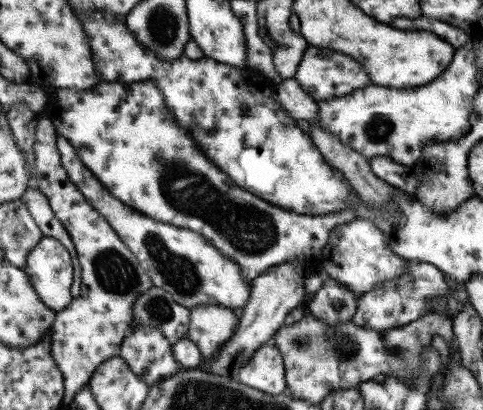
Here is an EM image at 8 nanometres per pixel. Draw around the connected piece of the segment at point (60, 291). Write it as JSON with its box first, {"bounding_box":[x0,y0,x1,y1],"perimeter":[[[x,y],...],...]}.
{"bounding_box":[22,238,73,313],"perimeter":[[[40,238],[36,246],[32,247],[32,250],[26,256],[22,271],[28,276],[34,293],[44,303],[44,307],[48,307],[49,310],[56,313],[63,310],[66,305],[70,305],[70,301],[73,299],[69,291],[72,283],[71,260],[65,247],[60,245],[56,239]]]}

